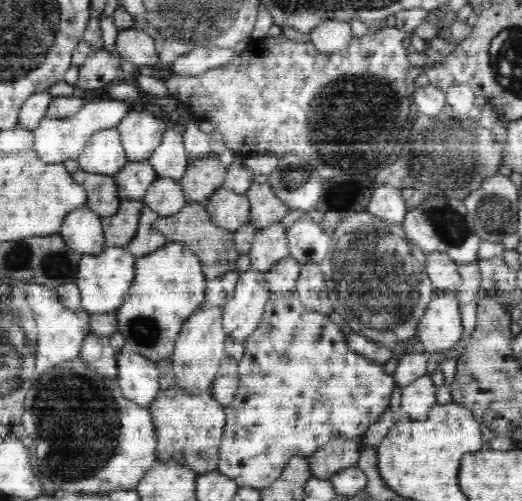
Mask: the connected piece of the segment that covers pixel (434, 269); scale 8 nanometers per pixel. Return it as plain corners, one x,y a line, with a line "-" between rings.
430,252
426,257
425,272
433,281
434,288
439,291
457,289
461,284
458,264
454,263
445,252

